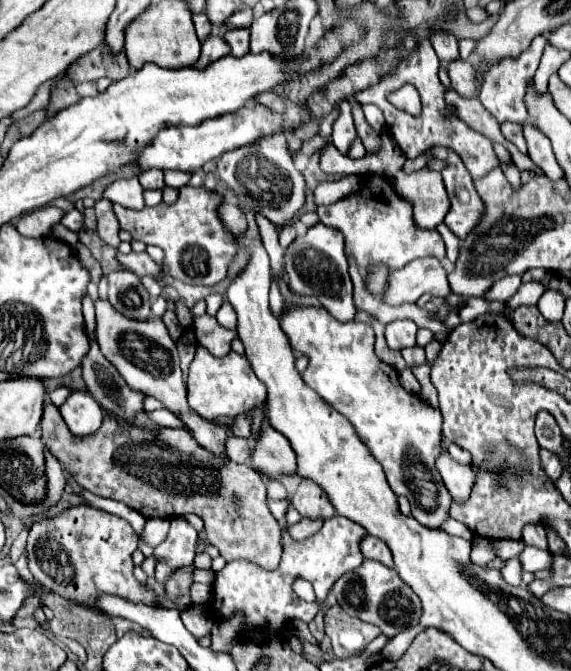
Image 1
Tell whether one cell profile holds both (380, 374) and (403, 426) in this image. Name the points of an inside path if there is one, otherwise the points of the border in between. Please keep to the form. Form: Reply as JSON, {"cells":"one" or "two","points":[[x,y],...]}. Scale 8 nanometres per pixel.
{"cells":"one","points":[[388,401]]}

